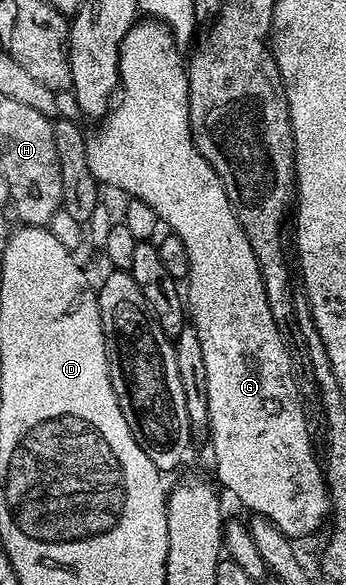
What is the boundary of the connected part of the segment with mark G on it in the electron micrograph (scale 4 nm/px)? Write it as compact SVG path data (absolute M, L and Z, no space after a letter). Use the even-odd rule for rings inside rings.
M152 18L138 19L133 25L133 29L123 38L121 49L119 50L119 70L121 79L119 81L119 99L115 107L104 117L101 129L97 133L90 135L87 139L87 166L91 166L91 174L95 174L98 185L106 189L118 188L121 192L126 192L126 197L134 200L147 202L151 210L155 210L158 221L165 224L172 235L179 237L183 246L187 246L187 262L189 263L189 278L187 281L187 312L191 317L191 327L199 334L199 342L203 346L203 362L207 365L207 406L209 407L209 430L208 435L213 436L213 464L217 467L215 480L222 489L226 488L235 499L241 500L245 508L250 508L250 513L263 516L269 520L283 533L290 538L297 536L309 536L321 523L326 523L330 515L329 491L325 489L325 473L322 461L313 453L313 440L309 437L309 420L305 417L305 404L301 401L301 392L297 389L297 380L293 377L293 360L289 357L290 345L279 334L275 326L275 318L271 318L271 306L267 306L267 290L263 290L263 278L259 270L259 262L251 250L251 242L247 242L247 234L237 221L237 215L233 212L231 202L227 198L227 190L215 174L215 170L199 154L199 150L193 141L191 126L189 125L189 74L186 61L180 56L178 45L174 43L172 31L167 24L162 24L160 20Z

